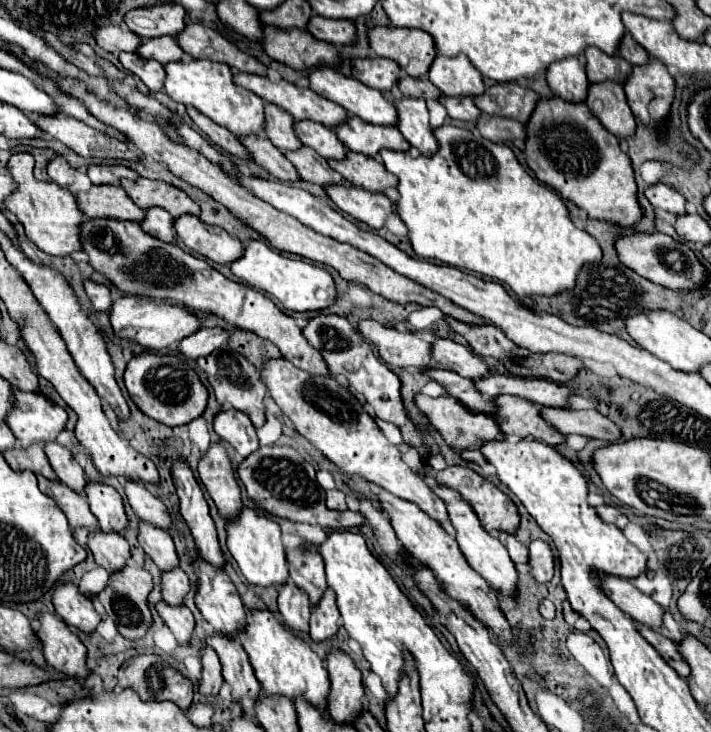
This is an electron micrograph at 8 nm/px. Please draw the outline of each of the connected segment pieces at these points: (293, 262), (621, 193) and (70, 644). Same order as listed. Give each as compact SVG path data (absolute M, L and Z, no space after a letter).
M253 240L249 244L249 248L245 250L245 256L231 264L231 272L237 278L241 278L243 282L247 282L251 288L263 290L269 296L277 298L287 310L319 312L319 310L333 306L337 300L335 280L325 268L319 268L305 260L285 256L285 254L273 250L269 244L259 242L259 240Z
M559 96L541 98L525 124L525 132L525 162L543 184L577 204L589 218L615 222L625 228L639 222L641 208L631 160L621 150L619 140L589 112L585 102L571 104Z
M43 612L37 616L37 624L35 634L39 634L47 664L69 678L89 676L87 650L77 634L57 614Z

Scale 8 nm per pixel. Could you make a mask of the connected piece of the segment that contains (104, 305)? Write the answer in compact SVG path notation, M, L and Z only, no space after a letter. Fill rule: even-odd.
M85 280L85 292L93 304L95 310L101 310L101 312L109 312L111 310L111 292L105 284L97 284L93 280Z

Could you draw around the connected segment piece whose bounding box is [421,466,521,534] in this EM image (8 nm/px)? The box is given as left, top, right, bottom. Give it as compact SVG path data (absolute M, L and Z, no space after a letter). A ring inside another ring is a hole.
M431 466L423 468L421 474L427 478L427 480L433 480L437 484L443 482L443 486L449 486L453 490L457 490L463 498L467 498L467 502L473 506L475 514L479 516L481 520L481 526L491 532L491 530L499 530L499 532L507 532L507 534L513 534L517 528L519 528L519 512L517 512L517 506L513 504L513 500L509 496L505 496L493 482L481 478L475 470L467 468L467 466L449 466L441 472L433 470Z

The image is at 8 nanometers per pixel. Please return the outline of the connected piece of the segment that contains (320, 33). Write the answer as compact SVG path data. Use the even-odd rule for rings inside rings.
M317 14L311 16L311 22L307 24L307 32L313 34L317 40L323 40L335 46L349 44L353 42L353 36L355 36L355 28L351 20L331 20Z

